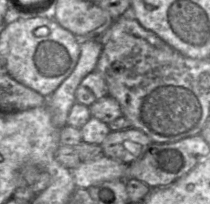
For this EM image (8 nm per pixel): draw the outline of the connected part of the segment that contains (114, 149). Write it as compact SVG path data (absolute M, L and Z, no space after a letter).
M130 127L111 131L100 145L105 156L129 165L143 155L151 143L145 133Z

